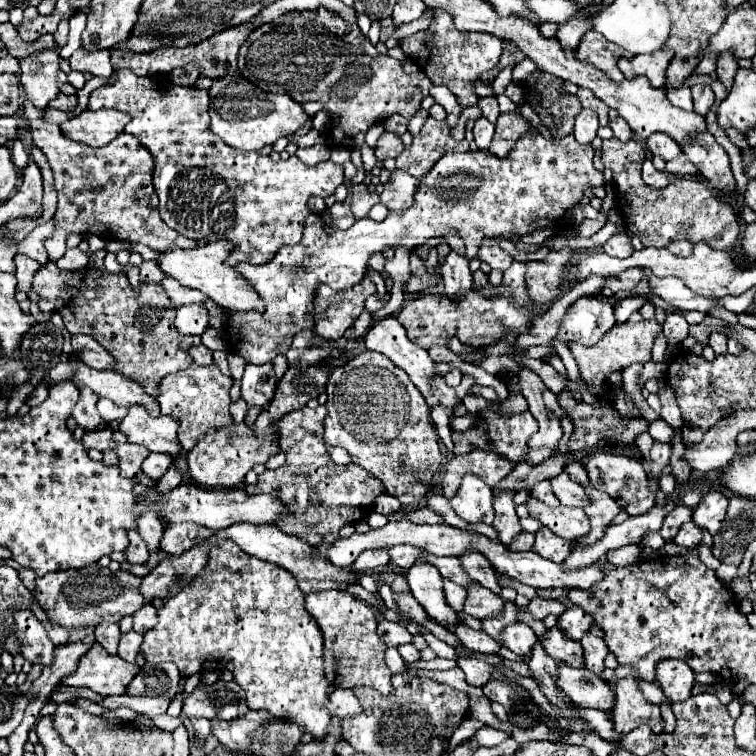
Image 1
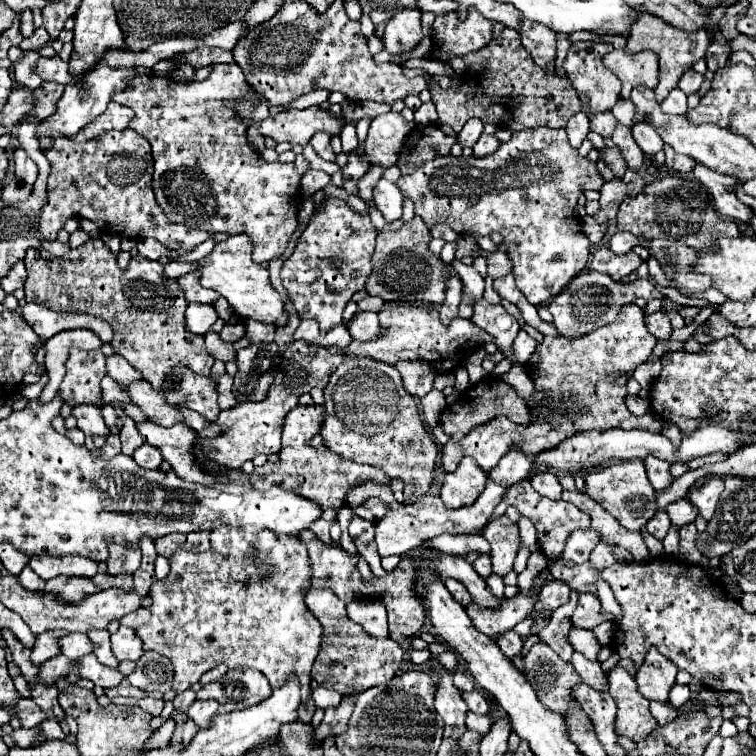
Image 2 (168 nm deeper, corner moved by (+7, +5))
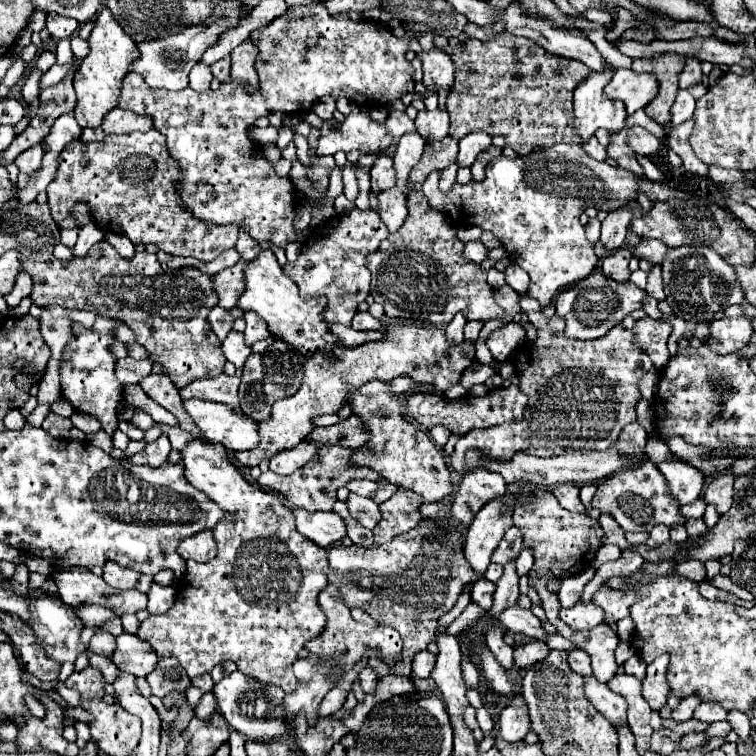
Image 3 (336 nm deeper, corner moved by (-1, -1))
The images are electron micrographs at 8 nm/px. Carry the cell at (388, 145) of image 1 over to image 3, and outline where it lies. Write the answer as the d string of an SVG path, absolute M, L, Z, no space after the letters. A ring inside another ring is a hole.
M390 111L388 119L386 119L386 129L394 135L394 143L392 143L392 147L390 147L384 155L386 155L386 157L392 157L394 151L396 151L398 139L400 139L404 133L414 131L416 127L414 127L414 121L412 121L404 111Z

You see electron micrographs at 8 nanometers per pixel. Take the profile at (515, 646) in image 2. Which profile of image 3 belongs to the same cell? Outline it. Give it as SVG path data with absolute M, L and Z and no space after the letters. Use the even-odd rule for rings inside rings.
M530 641L530 643L524 643L520 647L514 649L514 663L518 667L530 667L542 659L546 659L546 655L550 653L548 645L542 643L542 641Z

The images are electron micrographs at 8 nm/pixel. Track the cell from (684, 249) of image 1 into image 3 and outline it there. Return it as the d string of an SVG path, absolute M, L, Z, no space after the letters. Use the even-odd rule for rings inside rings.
M676 247L670 249L666 259L662 261L662 273L664 273L664 293L668 305L674 309L678 317L684 321L700 321L700 323L710 323L716 311L724 311L730 305L742 303L742 285L738 285L738 277L732 265L728 265L714 249L710 247Z

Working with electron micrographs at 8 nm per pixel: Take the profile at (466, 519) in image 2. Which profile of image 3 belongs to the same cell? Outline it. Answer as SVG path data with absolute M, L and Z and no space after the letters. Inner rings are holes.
M350 481L346 487L358 495L372 495L380 485L376 485L376 481Z

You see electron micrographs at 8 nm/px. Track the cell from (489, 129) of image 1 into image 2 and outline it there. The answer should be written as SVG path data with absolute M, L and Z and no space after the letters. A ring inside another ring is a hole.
M470 119L464 125L464 129L458 133L458 139L460 139L462 147L472 147L478 141L478 137L482 135L482 131L484 131L484 123L480 119Z

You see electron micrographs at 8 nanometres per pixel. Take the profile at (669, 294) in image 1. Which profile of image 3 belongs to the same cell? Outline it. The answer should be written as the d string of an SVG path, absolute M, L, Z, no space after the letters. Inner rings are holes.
M594 271L590 273L590 277L578 281L574 287L564 289L556 297L554 305L556 305L556 315L566 319L566 337L588 341L588 339L602 337L612 327L616 327L626 315L640 309L644 295L646 291L636 287L632 281L626 281L626 283L610 281L600 271Z

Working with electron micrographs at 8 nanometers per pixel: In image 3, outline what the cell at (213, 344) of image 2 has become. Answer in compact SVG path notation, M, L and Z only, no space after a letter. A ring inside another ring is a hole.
M232 331L224 341L222 341L222 353L224 357L234 363L236 367L244 367L246 359L252 353L252 347L244 343L244 333L236 333Z

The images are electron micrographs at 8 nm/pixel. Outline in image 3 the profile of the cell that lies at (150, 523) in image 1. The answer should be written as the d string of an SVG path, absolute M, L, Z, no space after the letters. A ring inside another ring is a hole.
M154 583L148 591L148 611L152 615L162 615L170 609L170 605L174 605L174 597L176 597L176 589L174 587L162 587L158 583Z

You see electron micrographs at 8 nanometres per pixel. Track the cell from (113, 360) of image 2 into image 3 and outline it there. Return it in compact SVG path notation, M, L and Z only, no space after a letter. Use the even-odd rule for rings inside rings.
M148 375L146 379L142 379L138 383L142 387L142 391L152 397L156 403L160 403L164 409L168 409L178 421L180 421L180 427L188 433L192 433L196 439L200 441L206 441L204 437L198 437L198 427L186 417L186 411L182 409L182 399L178 395L178 389L174 387L174 383L164 377L164 375Z

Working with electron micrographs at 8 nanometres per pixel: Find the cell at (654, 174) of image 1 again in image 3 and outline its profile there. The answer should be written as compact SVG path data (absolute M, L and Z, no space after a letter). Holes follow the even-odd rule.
M622 207L608 213L608 217L602 221L602 237L600 237L606 251L614 251L616 247L622 247L630 219L632 219L630 207Z

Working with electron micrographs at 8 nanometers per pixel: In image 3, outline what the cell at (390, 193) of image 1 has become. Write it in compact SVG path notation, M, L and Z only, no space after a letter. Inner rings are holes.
M408 181L404 187L392 187L388 191L378 193L378 217L390 233L398 231L408 215L406 197L412 191L412 187L414 185Z

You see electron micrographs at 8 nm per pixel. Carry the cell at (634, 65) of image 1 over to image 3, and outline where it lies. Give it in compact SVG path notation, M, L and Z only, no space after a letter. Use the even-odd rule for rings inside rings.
M616 69L612 81L604 87L608 99L620 99L626 113L644 109L658 95L658 81L650 73L634 73L632 69Z

